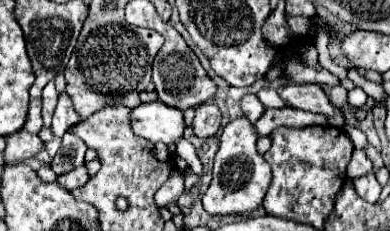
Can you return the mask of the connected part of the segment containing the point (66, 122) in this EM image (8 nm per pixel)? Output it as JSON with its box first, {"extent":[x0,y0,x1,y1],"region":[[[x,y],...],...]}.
{"extent":[50,94,82,136],"region":[[[62,94],[60,100],[58,100],[58,106],[56,106],[56,112],[52,116],[50,130],[54,132],[54,136],[62,136],[64,132],[78,126],[80,122],[82,122],[82,118],[74,112],[74,106],[72,106],[68,94]]]}

